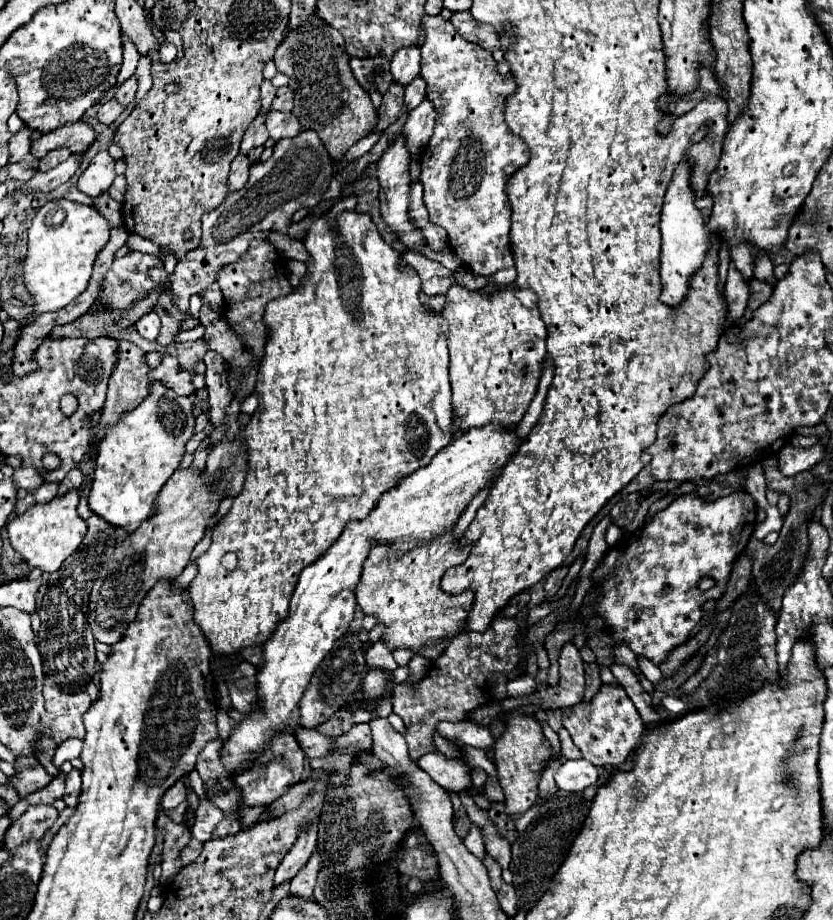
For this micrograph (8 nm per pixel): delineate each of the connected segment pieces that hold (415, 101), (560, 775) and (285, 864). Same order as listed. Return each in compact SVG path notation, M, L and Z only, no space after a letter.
M416 77L412 83L406 85L406 93L404 93L404 103L408 109L418 107L422 101L426 99L426 83L422 77Z
M586 759L564 761L562 767L556 771L556 785L570 793L584 791L596 781L598 781L598 769Z
M316 825L314 827L302 827L300 835L298 835L298 843L294 843L294 847L290 849L290 853L284 857L284 861L278 865L276 869L276 877L274 877L274 887L292 881L298 871L308 863L308 859L312 857L314 849L316 849Z

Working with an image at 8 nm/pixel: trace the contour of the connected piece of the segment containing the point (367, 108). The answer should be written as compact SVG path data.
M318 15L302 31L288 31L274 57L278 71L290 77L290 87L294 89L292 113L298 115L304 129L318 131L334 161L342 161L346 151L372 133L378 123L378 111L354 79L348 61L344 37L334 27L322 23Z

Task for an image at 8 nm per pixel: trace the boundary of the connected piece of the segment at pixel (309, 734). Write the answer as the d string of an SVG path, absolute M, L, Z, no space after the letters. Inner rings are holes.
M296 729L294 737L302 745L306 757L326 757L334 745L334 737L322 735L318 729Z

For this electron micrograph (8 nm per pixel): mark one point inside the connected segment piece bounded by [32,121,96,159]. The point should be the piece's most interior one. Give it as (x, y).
(77, 137)

